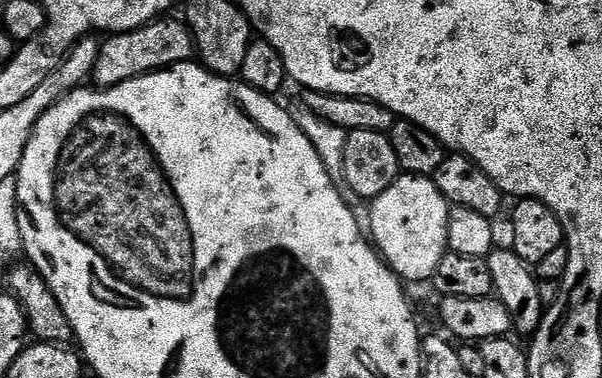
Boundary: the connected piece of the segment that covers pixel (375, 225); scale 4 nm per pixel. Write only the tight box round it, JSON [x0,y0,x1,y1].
[368,174,451,283]

